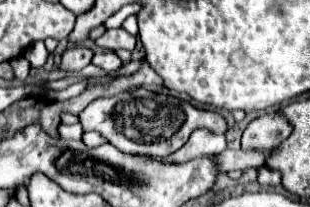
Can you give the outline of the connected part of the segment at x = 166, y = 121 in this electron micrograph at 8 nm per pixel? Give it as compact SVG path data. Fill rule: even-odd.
M145 88L133 92L123 92L109 98L93 100L81 114L79 122L83 130L97 130L107 142L129 154L149 154L149 156L169 156L177 152L191 136L195 128L207 128L217 134L225 134L227 122L221 114L199 110L189 102L183 102L167 94L155 94Z

